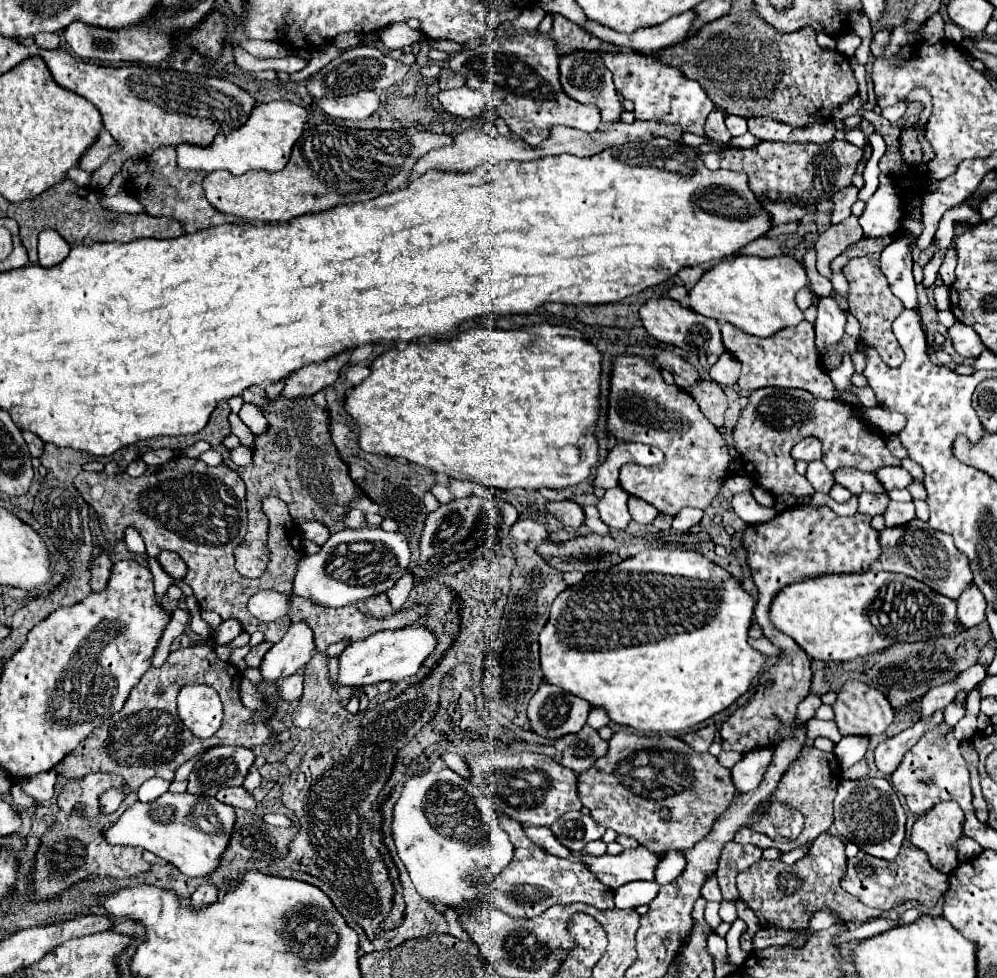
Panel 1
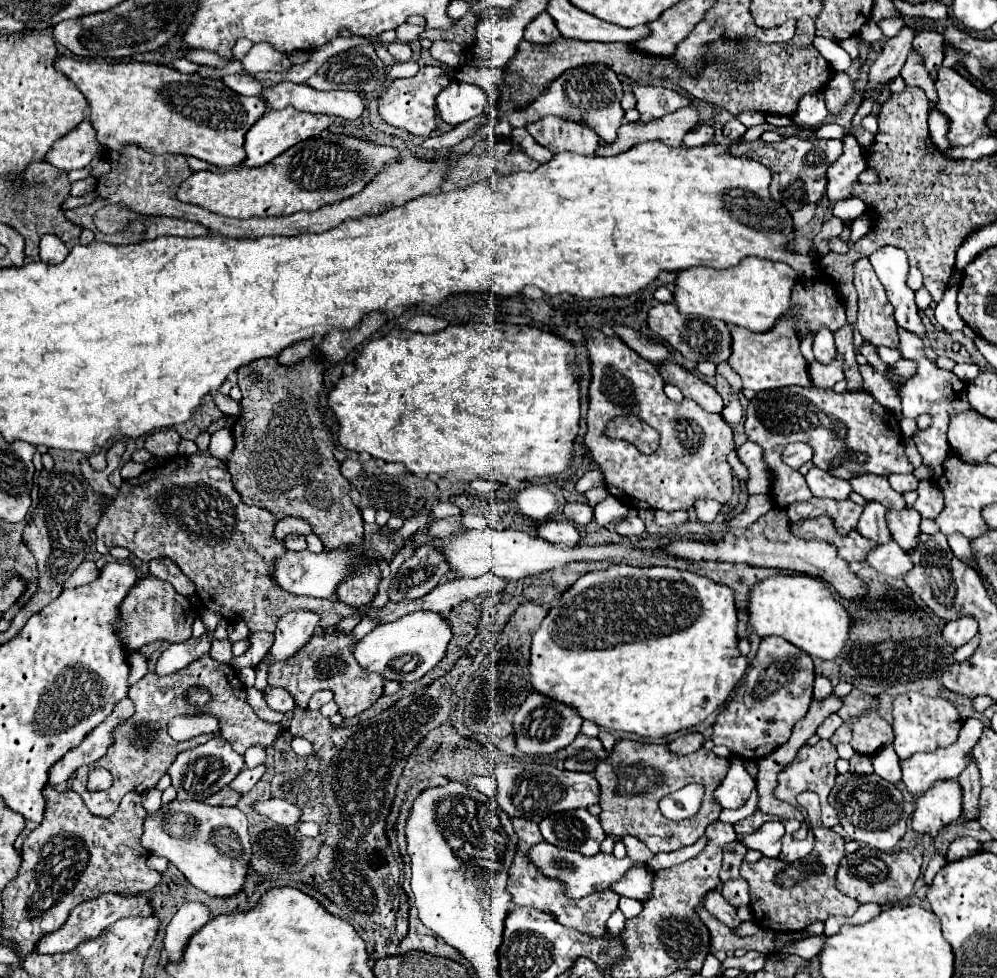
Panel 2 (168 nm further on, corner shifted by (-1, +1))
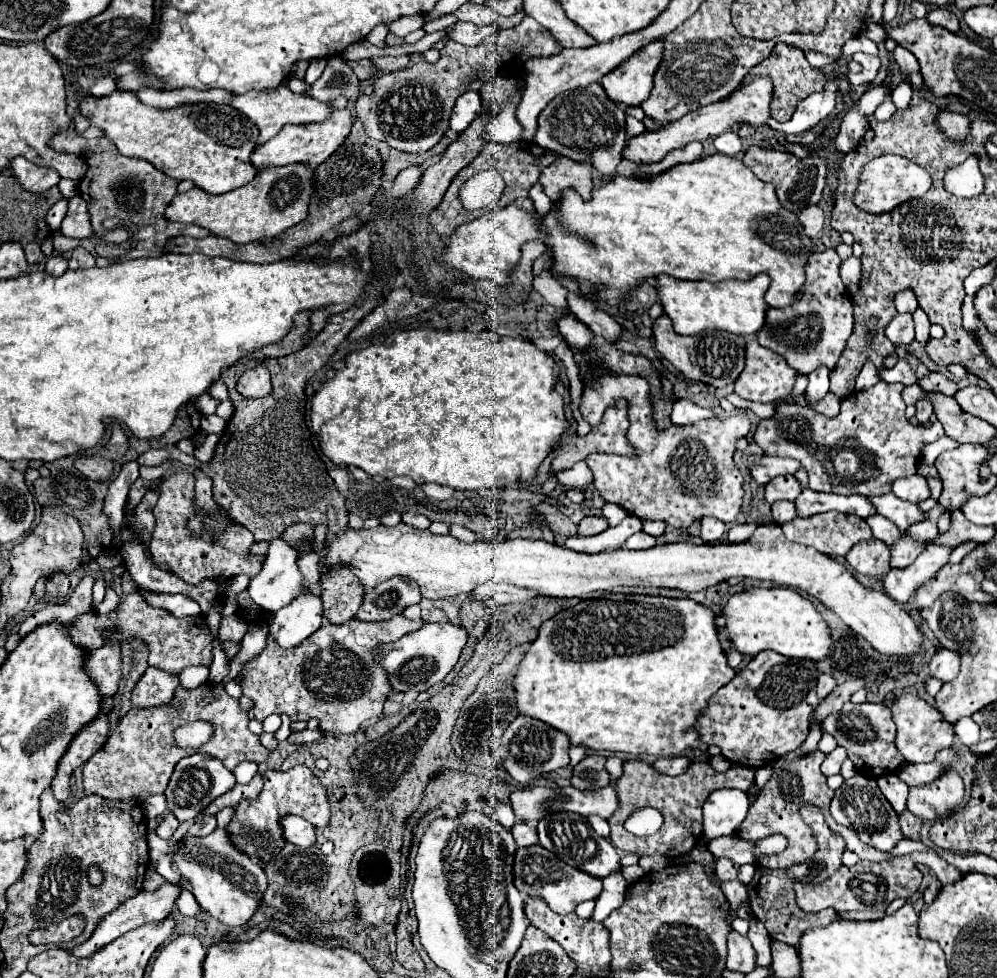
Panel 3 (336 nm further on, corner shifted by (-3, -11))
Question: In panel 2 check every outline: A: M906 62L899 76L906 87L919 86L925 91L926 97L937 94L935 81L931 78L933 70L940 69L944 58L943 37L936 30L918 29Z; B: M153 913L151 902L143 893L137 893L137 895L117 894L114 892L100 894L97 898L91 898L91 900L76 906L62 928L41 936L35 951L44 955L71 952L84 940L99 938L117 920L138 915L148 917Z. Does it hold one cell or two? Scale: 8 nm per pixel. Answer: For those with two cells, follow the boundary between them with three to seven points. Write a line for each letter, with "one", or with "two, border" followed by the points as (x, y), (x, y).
A: two, border (913, 46), (922, 57), (924, 66), (930, 71)
B: one

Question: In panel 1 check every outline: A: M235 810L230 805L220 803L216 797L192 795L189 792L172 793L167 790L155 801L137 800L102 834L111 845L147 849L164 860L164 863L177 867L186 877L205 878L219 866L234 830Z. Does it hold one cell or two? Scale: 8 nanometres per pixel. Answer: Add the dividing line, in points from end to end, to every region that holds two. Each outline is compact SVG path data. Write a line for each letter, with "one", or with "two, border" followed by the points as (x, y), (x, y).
A: one

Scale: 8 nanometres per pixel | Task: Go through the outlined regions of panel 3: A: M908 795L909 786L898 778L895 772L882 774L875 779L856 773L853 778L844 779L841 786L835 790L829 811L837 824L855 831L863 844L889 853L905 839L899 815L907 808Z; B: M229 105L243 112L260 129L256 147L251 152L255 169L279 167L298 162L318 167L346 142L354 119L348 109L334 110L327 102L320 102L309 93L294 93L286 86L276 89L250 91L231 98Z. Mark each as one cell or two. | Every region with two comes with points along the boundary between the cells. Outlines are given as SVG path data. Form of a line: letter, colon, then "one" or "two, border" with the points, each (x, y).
A: two, border (875, 778), (877, 788), (898, 815)
B: two, border (333, 111), (326, 121), (300, 124), (286, 123), (273, 136), (256, 146)

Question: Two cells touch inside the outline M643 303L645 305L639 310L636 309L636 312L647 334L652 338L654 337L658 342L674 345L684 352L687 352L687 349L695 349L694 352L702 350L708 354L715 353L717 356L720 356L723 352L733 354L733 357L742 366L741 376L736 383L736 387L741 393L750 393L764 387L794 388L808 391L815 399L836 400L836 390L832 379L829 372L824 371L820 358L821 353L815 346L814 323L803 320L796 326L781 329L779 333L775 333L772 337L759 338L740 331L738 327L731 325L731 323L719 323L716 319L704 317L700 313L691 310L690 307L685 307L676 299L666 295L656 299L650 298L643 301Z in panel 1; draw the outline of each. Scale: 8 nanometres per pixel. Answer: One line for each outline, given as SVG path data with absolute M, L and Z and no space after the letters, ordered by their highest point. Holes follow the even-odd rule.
M666 295L656 299L650 298L643 303L645 305L639 310L636 309L636 312L647 334L652 338L654 337L658 342L674 345L684 352L687 352L687 349L695 349L694 352L702 350L708 354L715 353L717 356L726 352L723 346L720 324L716 319L704 317Z
M803 320L796 326L781 329L772 337L759 338L740 331L731 323L720 322L723 346L739 361L741 376L736 387L750 393L764 387L804 389L815 399L836 400L836 390L828 371L822 366L815 346L814 323Z

